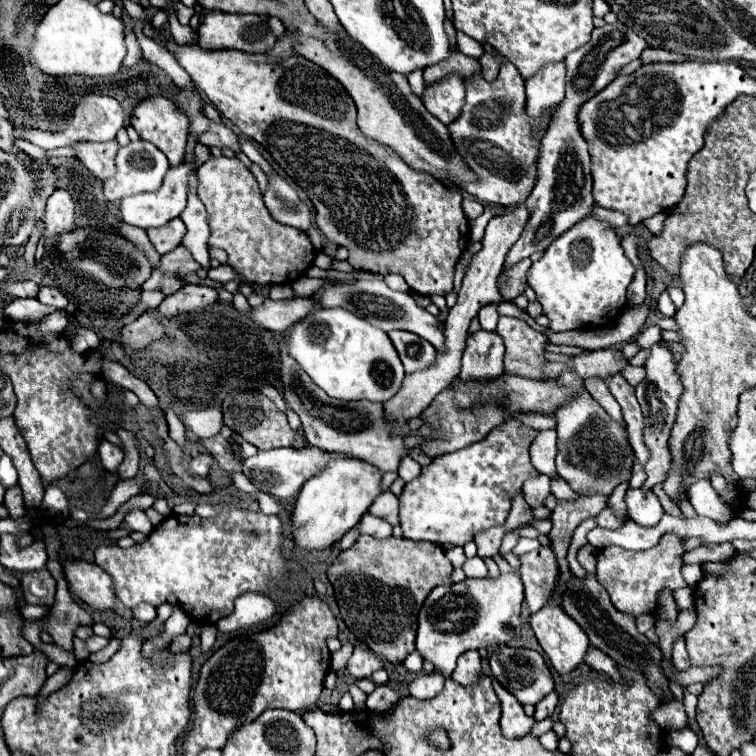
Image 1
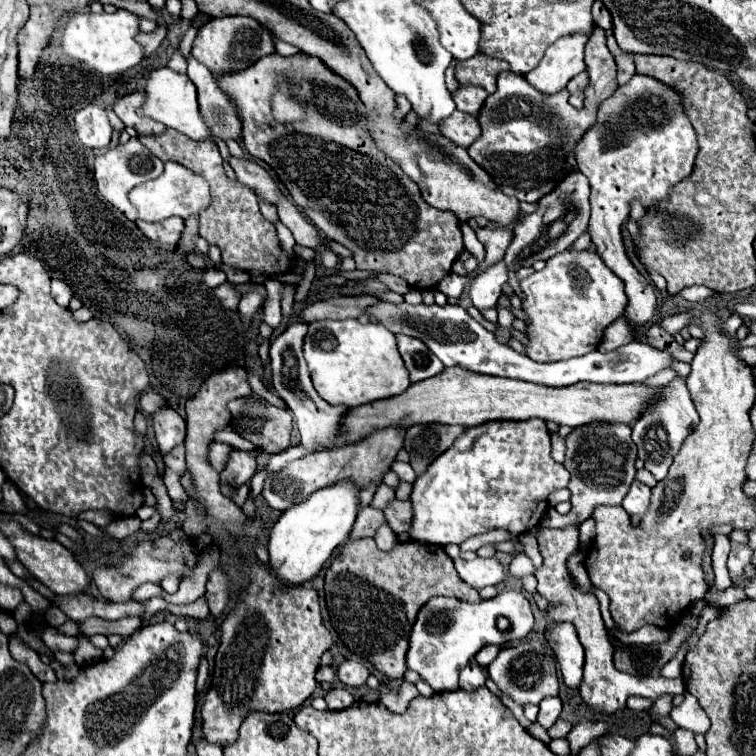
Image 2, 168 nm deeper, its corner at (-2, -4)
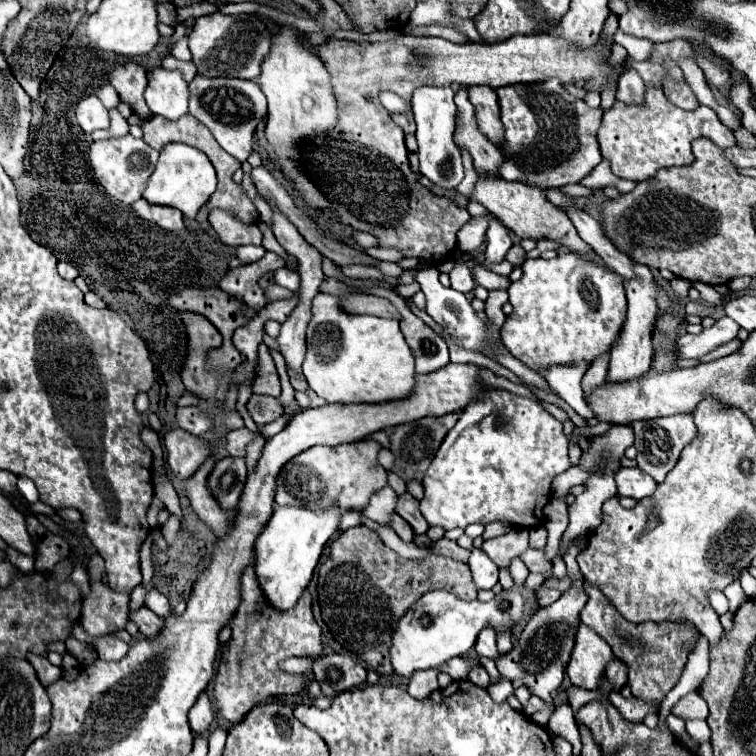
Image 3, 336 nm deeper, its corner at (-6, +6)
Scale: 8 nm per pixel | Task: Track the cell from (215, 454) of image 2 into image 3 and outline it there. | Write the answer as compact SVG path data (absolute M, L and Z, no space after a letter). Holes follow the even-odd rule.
M248 428L232 430L232 432L228 434L228 442L226 442L226 448L228 448L230 456L240 456L240 458L244 458L244 456L246 456L246 446L248 446L256 436L260 436L260 432L250 432Z

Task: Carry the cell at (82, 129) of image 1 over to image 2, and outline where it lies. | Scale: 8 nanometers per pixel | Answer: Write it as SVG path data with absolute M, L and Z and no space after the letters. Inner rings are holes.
M88 104L76 112L74 120L76 136L86 148L104 148L110 144L112 126L104 108Z

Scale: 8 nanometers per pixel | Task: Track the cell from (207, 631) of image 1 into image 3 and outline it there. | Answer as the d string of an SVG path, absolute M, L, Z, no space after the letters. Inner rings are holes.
M202 692L196 700L196 704L192 706L192 710L188 712L188 724L194 734L208 734L212 722L214 722L212 702L210 702L208 694Z

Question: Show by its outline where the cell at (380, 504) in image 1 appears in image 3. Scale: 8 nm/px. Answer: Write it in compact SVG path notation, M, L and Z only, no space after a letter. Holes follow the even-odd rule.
M406 492L404 496L398 498L396 512L412 526L414 534L426 534L426 530L428 530L430 526L428 526L428 522L424 520L424 516L422 516L418 504L420 504L420 502L418 502L416 498L412 498L412 496Z

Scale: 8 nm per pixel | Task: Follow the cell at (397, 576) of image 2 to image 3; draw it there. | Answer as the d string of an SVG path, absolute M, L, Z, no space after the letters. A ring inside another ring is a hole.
M366 526L342 532L332 542L328 560L318 568L318 604L330 634L340 646L382 676L392 674L388 650L398 620L428 590L446 590L464 600L474 600L478 594L468 564L434 554L404 562Z

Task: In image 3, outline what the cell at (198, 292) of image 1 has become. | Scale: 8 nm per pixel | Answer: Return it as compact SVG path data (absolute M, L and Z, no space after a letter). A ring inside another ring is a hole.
M266 252L264 258L260 258L258 262L228 270L218 286L224 292L242 298L250 308L254 308L258 312L262 306L266 306L266 296L264 296L264 290L258 286L258 278L264 276L266 272L274 272L274 270L282 268L284 264L286 262L282 256L278 256L274 252Z

